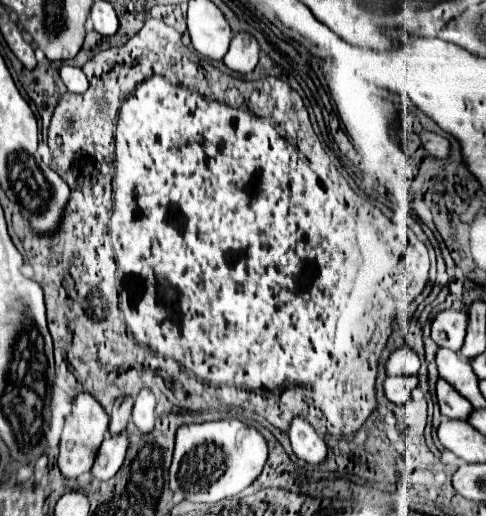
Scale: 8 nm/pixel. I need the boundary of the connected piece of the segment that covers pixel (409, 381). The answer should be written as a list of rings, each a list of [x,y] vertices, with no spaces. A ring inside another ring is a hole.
[[[387,376],[385,378],[385,396],[403,406],[411,398],[411,390],[419,384],[417,376]]]

